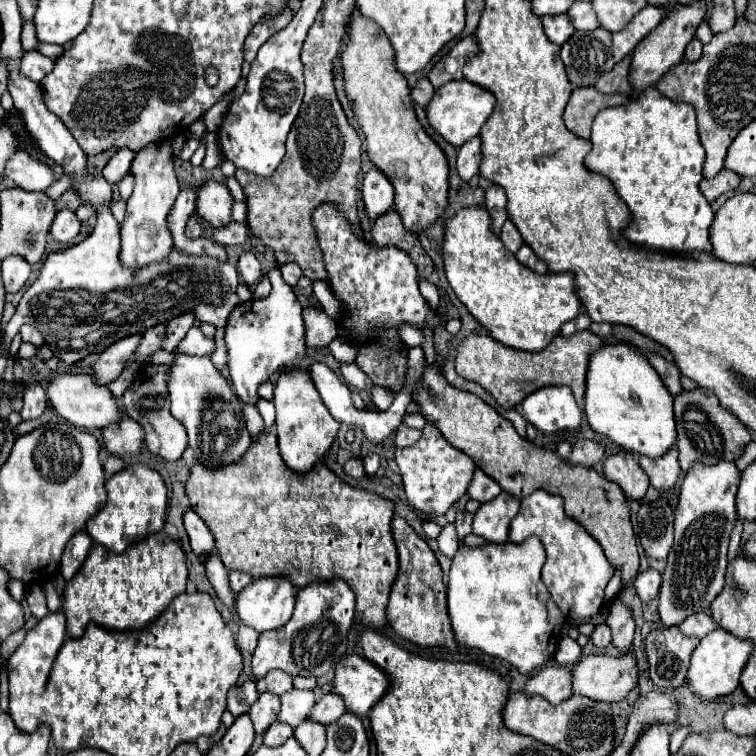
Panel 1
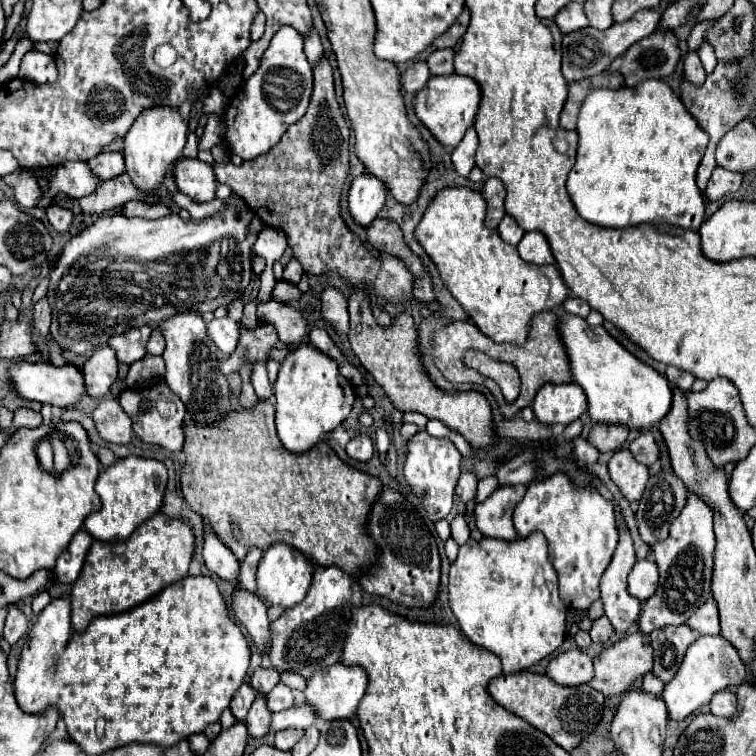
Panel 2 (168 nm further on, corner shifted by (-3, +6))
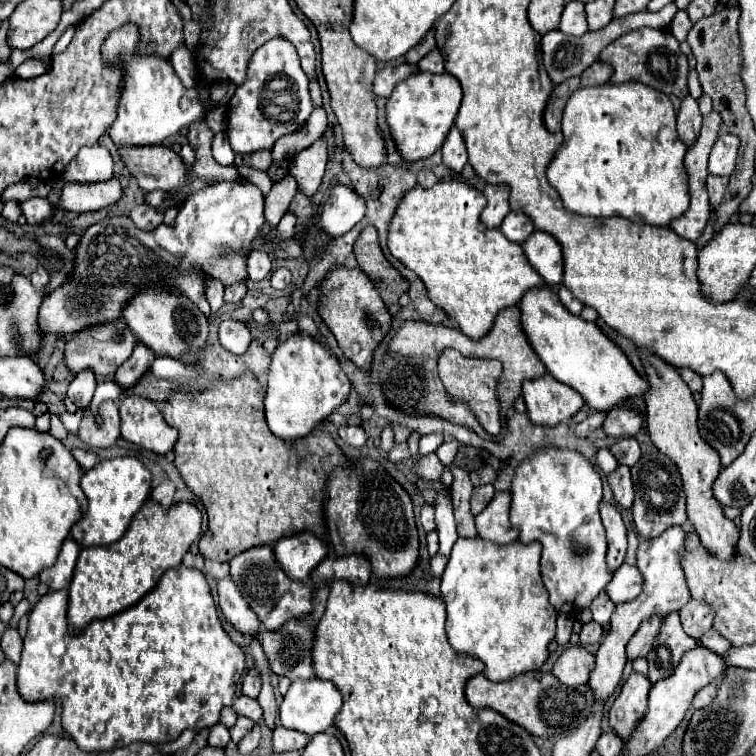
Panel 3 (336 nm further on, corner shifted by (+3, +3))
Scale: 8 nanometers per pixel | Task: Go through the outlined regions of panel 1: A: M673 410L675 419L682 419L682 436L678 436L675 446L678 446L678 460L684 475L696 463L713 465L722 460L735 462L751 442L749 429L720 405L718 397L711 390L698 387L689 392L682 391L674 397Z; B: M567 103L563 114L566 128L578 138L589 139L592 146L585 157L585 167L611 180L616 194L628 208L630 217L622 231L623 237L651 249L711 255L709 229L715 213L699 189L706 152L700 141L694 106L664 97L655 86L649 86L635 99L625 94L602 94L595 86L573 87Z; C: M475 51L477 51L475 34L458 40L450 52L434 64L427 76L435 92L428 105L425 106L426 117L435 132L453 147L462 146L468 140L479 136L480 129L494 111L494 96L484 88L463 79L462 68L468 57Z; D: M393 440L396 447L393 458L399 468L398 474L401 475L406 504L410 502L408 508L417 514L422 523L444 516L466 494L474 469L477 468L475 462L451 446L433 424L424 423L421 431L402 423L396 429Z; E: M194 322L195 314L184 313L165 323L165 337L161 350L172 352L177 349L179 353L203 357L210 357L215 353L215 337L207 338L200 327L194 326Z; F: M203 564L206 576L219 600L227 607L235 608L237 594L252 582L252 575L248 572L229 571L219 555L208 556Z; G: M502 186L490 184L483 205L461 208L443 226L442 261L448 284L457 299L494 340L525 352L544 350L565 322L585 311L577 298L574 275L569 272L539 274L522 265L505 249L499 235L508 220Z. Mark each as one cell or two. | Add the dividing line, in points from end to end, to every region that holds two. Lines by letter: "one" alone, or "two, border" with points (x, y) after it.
A: one
B: two, border (630, 98), (622, 104), (602, 108), (591, 120), (589, 138)
C: two, border (462, 79), (446, 81), (435, 89)
D: two, border (421, 431), (420, 436), (410, 445), (396, 449)
E: two, border (194, 326), (184, 334), (184, 337), (177, 344), (177, 348)
F: two, border (229, 571), (228, 585), (236, 595)
G: two, border (483, 205), (490, 218), (490, 228), (498, 235)

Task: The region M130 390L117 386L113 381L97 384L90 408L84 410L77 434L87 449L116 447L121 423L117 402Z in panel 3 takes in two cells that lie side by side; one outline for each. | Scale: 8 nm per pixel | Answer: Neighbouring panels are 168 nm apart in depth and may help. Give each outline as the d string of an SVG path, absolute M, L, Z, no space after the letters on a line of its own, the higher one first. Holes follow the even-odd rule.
M113 381L98 383L89 409L95 411L97 406L105 401L114 401L117 403L130 390L130 388L117 386Z
M105 401L95 411L84 410L77 435L87 449L110 449L120 437L120 423L118 404Z

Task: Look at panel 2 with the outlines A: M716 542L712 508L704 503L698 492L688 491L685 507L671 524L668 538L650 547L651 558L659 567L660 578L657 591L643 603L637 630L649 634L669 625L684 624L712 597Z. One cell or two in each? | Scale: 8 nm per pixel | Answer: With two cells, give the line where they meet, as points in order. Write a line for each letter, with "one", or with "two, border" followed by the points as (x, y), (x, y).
A: one

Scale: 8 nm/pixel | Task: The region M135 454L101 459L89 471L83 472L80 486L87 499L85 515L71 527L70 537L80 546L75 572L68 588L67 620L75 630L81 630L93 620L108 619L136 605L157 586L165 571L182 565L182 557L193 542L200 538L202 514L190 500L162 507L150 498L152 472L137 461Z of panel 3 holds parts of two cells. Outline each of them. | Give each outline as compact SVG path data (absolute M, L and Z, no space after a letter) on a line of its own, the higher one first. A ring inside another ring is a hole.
M135 454L101 459L89 471L83 472L80 486L87 499L85 515L71 527L70 537L80 548L116 543L127 531L137 511L150 498L152 472L137 461Z
M148 498L116 543L80 548L68 588L68 623L81 630L93 620L108 619L136 605L157 586L165 571L182 565L183 555L201 536L201 515L190 500L166 508Z

